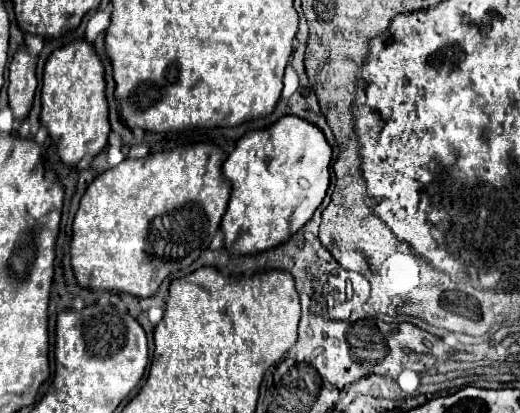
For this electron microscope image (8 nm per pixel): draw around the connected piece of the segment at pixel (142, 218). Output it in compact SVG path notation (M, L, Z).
M196 142L196 144L178 146L174 150L148 154L144 158L126 158L118 166L108 168L106 172L96 176L94 182L84 192L84 196L80 200L80 208L78 208L78 212L74 216L74 224L72 224L74 234L72 234L72 242L70 242L70 254L72 254L72 268L74 268L74 274L76 274L76 280L80 282L80 286L92 288L92 290L118 290L118 292L128 292L138 298L148 298L158 290L160 282L168 274L190 266L202 254L202 250L206 250L210 246L216 230L220 228L220 220L222 220L228 200L230 200L230 182L222 174L222 164L224 164L224 152L220 146L216 146L212 142Z

